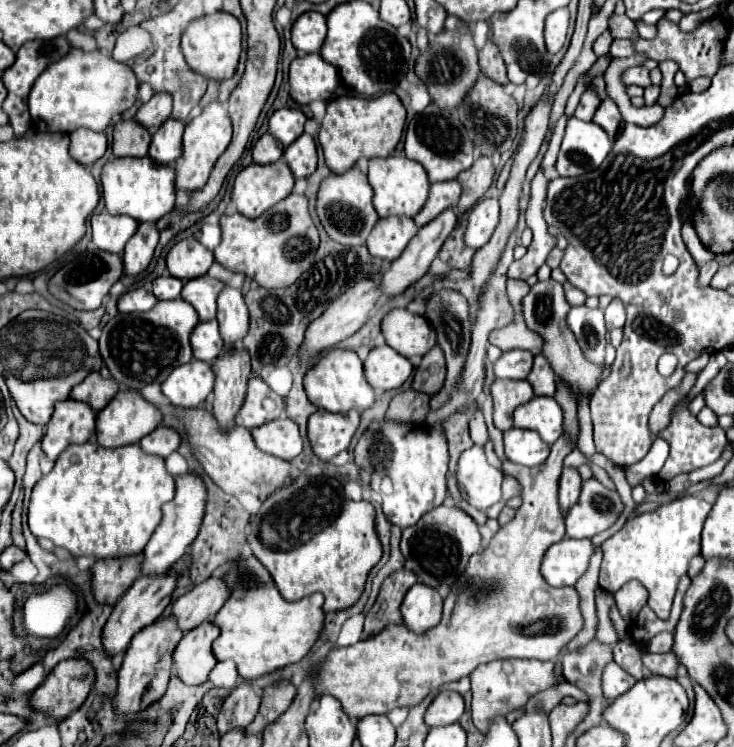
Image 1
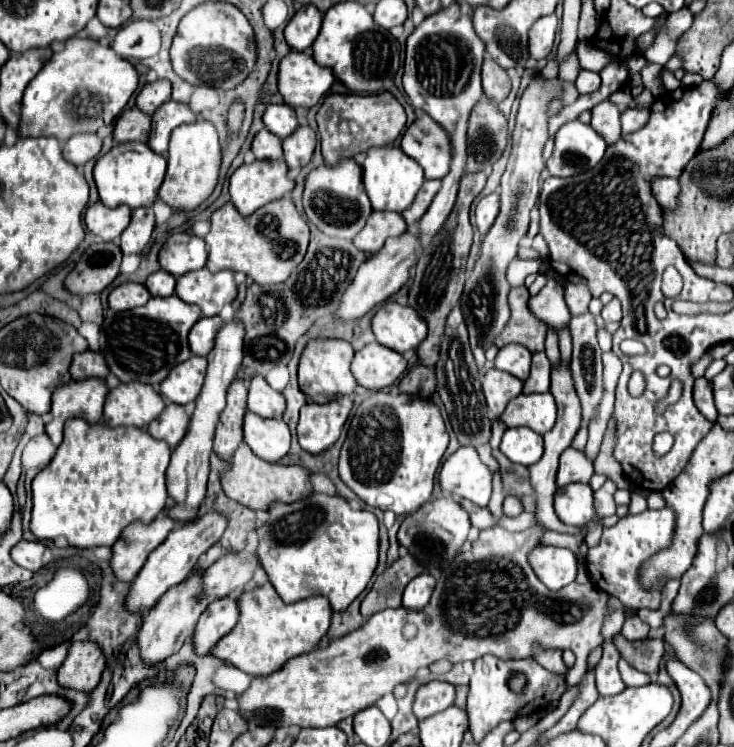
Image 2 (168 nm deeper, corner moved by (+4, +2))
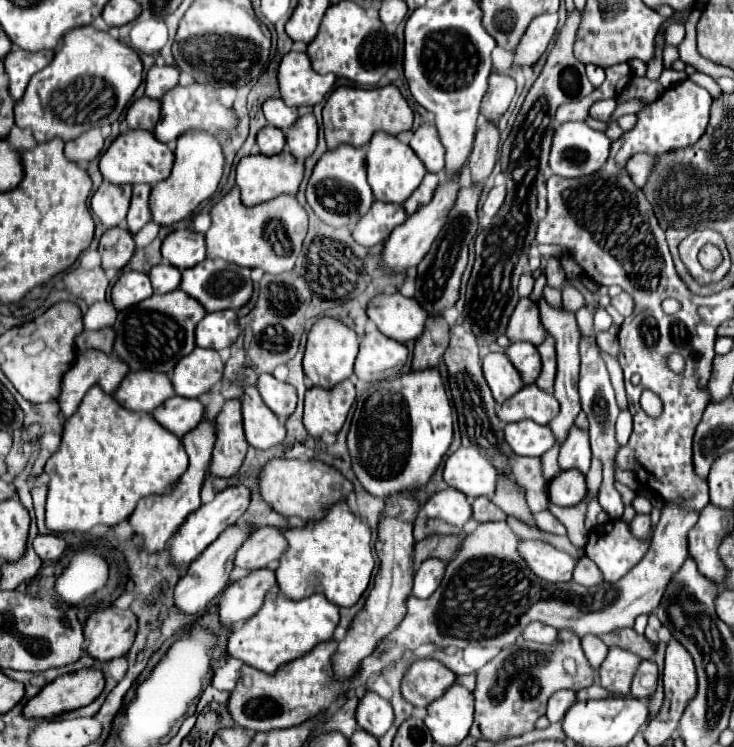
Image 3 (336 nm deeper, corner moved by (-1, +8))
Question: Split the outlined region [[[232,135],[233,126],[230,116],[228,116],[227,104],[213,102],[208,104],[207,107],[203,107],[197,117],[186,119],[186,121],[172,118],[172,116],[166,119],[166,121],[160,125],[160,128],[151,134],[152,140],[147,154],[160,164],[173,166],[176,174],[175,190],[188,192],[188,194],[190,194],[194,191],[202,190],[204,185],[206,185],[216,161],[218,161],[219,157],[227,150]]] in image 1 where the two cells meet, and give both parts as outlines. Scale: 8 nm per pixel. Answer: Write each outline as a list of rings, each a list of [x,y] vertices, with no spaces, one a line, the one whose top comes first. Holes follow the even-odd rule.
[[[213,102],[191,119],[186,119],[182,137],[182,149],[173,169],[176,174],[175,190],[188,192],[202,190],[208,182],[216,161],[227,150],[233,135],[233,126],[228,116],[227,104]]]
[[[170,116],[151,134],[148,155],[160,164],[174,166],[180,157],[185,121]]]

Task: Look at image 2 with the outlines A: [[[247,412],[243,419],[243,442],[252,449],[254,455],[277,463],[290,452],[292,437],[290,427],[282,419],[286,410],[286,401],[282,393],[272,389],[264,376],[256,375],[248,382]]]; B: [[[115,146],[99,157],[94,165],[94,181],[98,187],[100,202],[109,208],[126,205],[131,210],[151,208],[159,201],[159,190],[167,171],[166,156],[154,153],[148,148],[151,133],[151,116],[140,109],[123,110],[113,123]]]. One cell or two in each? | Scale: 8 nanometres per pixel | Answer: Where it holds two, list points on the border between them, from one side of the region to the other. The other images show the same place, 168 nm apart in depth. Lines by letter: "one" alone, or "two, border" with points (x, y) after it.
A: two, border (247, 411), (250, 410), (262, 417), (281, 420)
B: two, border (146, 143), (130, 141), (115, 144)

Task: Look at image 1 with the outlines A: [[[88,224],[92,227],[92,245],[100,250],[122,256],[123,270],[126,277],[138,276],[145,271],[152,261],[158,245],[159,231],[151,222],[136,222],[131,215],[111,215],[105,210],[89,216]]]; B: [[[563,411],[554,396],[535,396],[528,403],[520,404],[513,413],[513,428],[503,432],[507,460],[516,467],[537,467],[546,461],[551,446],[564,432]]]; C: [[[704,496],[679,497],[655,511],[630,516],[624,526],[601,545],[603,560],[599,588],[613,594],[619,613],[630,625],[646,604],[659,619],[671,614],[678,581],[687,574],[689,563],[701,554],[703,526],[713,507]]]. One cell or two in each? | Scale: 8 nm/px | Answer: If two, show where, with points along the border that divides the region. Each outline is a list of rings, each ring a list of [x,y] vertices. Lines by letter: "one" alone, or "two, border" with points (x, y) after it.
A: two, border (139, 222), (135, 233), (123, 246), (121, 254)
B: two, border (513, 427), (533, 430), (550, 446)
C: two, border (613, 594), (628, 581), (635, 581), (645, 588), (648, 595), (647, 603)

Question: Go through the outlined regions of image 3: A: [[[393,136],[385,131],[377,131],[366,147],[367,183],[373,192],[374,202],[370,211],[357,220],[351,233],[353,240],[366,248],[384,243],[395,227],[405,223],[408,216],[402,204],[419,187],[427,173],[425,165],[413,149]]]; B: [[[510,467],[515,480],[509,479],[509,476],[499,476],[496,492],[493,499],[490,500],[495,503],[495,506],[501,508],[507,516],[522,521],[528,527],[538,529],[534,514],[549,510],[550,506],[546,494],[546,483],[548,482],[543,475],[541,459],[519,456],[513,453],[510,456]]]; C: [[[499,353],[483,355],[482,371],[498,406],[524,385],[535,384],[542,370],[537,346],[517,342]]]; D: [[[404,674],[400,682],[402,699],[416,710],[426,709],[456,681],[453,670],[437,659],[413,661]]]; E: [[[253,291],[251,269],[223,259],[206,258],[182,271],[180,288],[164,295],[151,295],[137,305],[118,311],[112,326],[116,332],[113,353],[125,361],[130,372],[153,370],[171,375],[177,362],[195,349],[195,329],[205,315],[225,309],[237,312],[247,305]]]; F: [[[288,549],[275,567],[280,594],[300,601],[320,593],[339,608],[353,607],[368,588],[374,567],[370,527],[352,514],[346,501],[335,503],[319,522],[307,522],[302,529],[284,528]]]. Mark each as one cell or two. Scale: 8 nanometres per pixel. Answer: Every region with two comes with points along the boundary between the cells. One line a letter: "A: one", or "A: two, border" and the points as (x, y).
A: two, border (374, 200), (388, 202), (401, 204)
B: two, border (515, 480), (515, 483), (523, 492), (526, 505), (534, 513)
C: two, border (503, 350), (516, 368), (524, 384)
D: one
E: two, border (179, 288), (195, 298), (208, 311)
F: one

